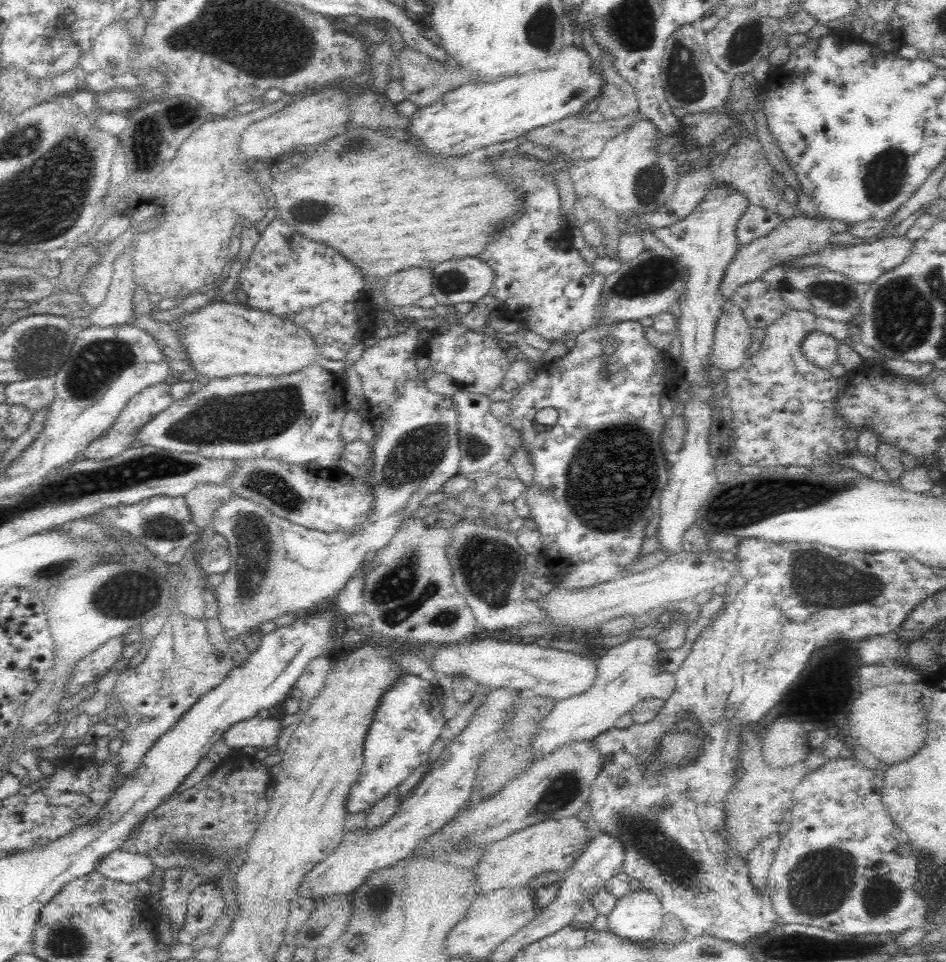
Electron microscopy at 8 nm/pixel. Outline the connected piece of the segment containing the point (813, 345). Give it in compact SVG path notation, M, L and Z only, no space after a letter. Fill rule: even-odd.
M811 332L802 341L802 352L808 362L820 367L820 369L830 370L833 364L838 363L838 347L840 341L828 334Z

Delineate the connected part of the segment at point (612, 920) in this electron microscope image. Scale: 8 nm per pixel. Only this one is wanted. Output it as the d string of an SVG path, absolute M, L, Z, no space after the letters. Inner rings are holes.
M634 887L617 900L614 909L606 916L606 929L621 940L654 944L659 941L657 933L665 914L654 894Z

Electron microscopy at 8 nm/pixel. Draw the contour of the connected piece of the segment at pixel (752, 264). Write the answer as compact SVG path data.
M800 214L800 216L785 220L766 236L753 240L750 244L737 249L736 254L730 260L730 264L724 270L724 276L720 280L718 291L722 293L724 300L728 301L738 287L762 278L768 270L778 269L782 264L795 258L819 253L828 243L832 242L833 233L838 233L841 235L841 239L845 239L845 233L848 228L848 223L826 219L822 216L820 216L820 219L816 219L816 217Z

